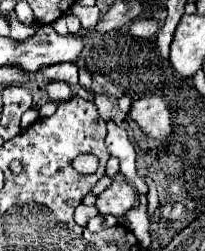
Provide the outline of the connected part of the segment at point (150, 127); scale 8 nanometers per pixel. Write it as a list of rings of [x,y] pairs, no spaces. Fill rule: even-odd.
[[[153,94],[135,100],[129,114],[139,124],[139,128],[155,140],[165,140],[171,134],[169,104],[163,96]]]

